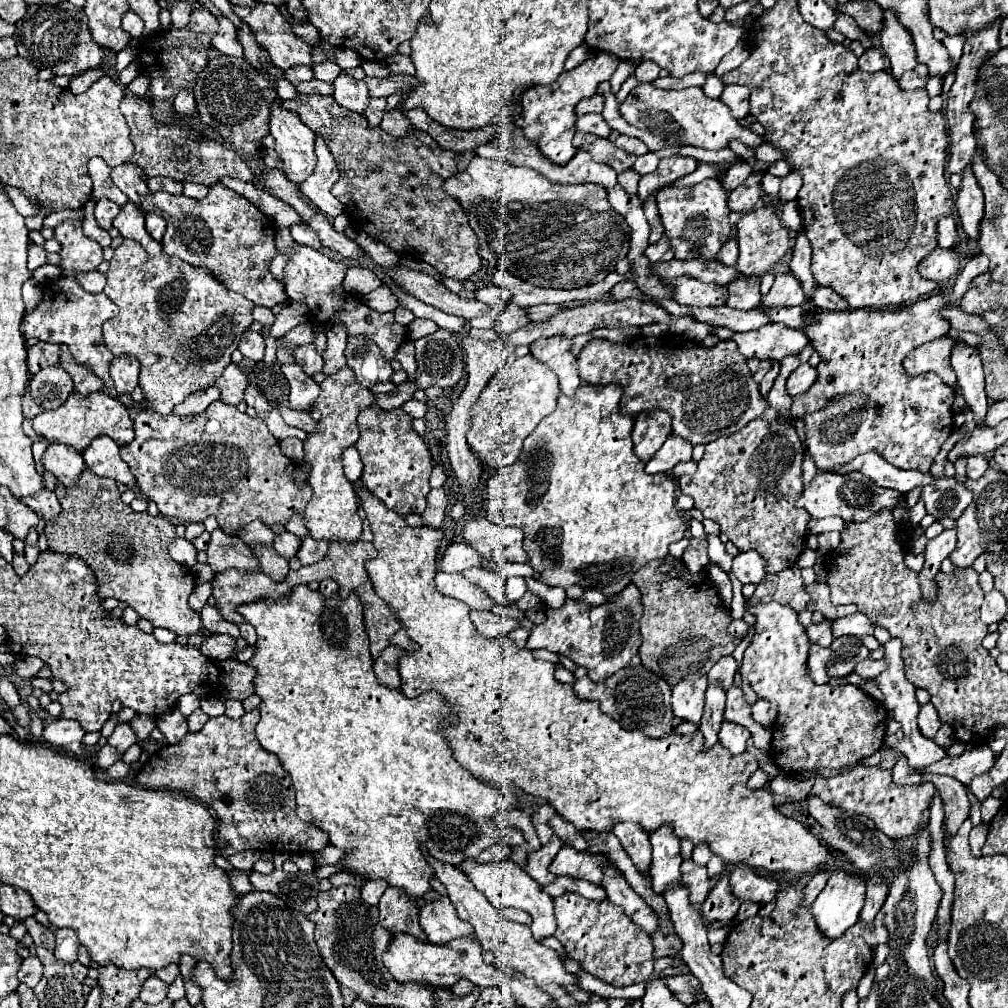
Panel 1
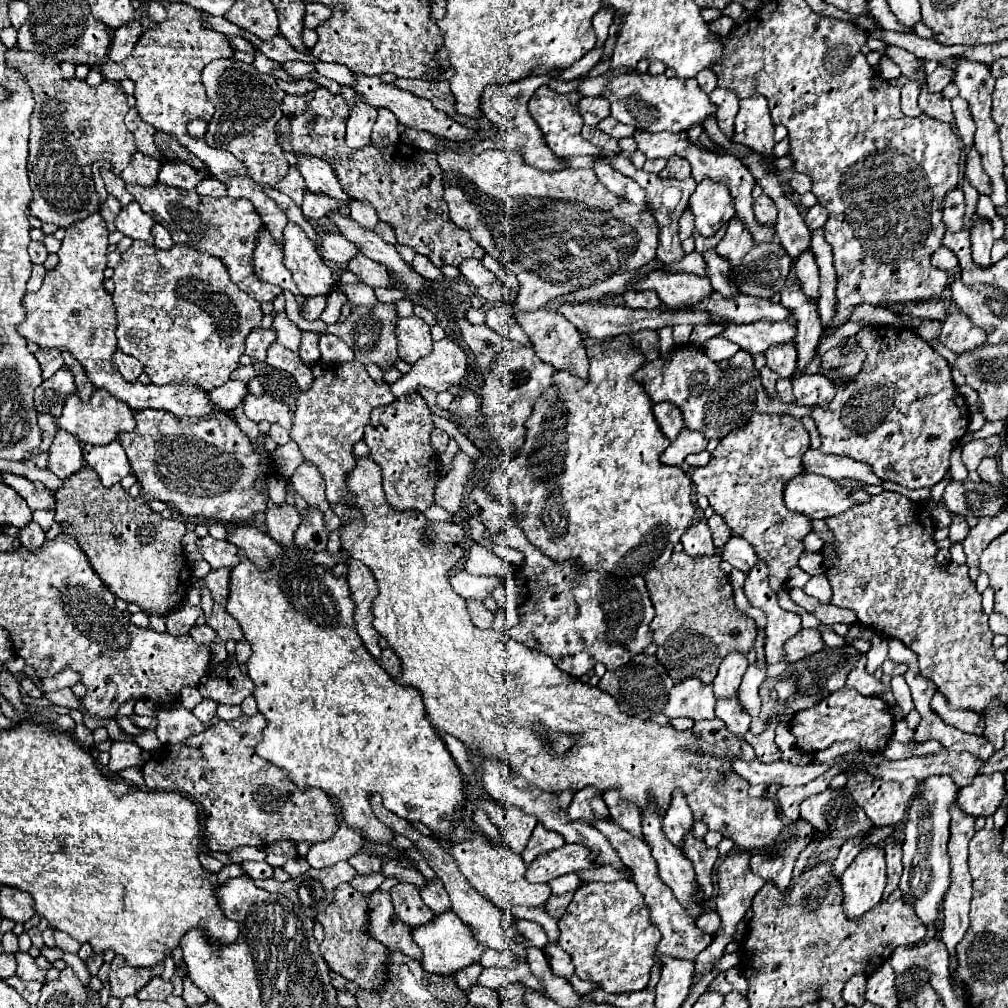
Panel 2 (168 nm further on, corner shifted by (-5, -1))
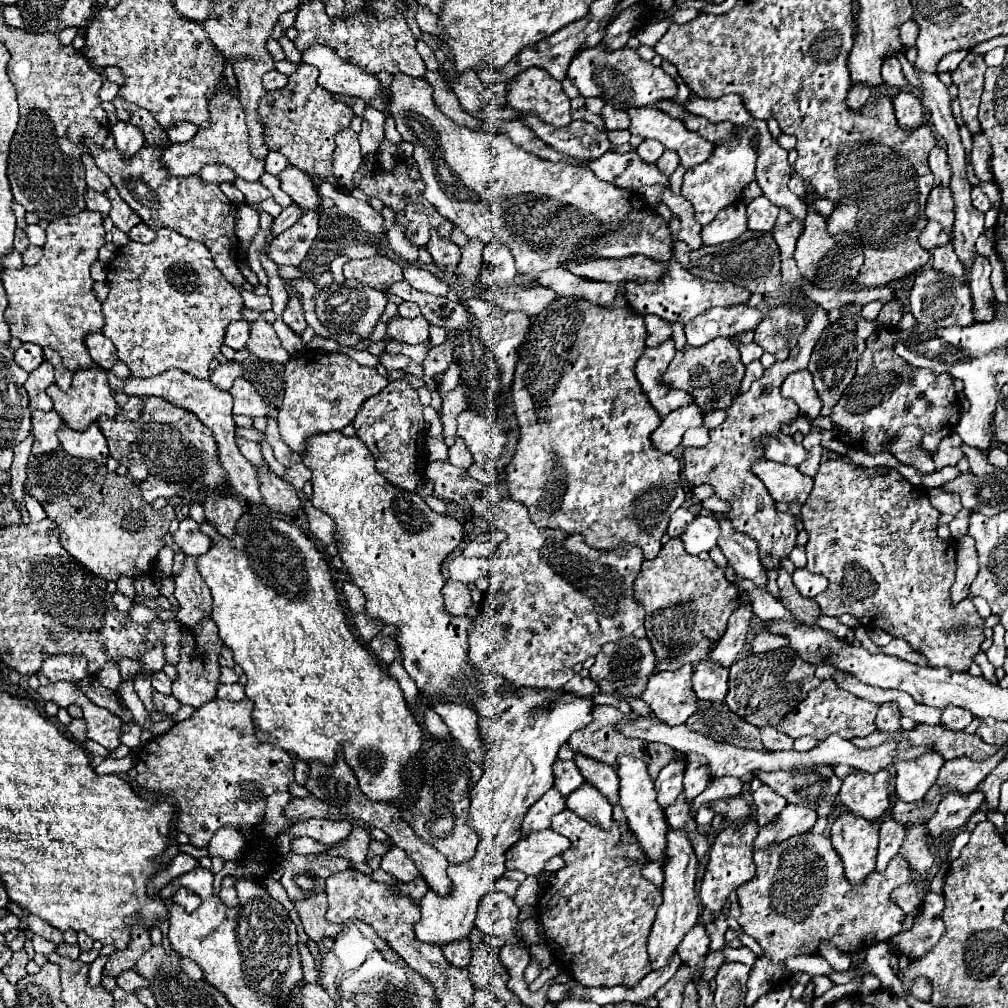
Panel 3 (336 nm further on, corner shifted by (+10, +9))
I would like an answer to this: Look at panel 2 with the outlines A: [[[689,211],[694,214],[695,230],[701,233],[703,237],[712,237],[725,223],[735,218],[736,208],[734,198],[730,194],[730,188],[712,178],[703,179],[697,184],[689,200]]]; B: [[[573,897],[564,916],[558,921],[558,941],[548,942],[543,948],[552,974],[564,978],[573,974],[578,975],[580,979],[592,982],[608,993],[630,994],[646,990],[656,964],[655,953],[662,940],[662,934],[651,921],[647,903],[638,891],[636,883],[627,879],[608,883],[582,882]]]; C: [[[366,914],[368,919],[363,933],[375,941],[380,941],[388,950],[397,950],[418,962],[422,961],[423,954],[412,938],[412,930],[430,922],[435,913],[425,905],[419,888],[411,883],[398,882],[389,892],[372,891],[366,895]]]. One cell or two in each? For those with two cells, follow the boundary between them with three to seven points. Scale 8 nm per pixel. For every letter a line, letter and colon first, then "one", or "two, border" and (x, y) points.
A: one
B: two, border (557, 941), (571, 959), (575, 973)
C: two, border (389, 891), (395, 914), (413, 927)

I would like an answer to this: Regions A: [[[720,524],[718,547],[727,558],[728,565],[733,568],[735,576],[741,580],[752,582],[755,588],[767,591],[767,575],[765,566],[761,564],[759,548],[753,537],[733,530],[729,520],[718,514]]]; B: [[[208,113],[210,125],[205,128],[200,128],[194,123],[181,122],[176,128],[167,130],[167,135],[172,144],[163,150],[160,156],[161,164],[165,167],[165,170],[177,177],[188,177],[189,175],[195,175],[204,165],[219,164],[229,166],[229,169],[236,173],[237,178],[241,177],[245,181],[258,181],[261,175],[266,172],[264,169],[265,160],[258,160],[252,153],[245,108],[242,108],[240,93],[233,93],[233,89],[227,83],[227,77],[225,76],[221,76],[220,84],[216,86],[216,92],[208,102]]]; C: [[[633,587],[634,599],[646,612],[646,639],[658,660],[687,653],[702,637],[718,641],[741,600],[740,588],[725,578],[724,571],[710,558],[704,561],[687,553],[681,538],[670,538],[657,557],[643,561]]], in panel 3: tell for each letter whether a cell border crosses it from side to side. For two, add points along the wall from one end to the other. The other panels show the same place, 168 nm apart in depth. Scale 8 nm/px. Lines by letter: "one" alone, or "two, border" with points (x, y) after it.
A: one
B: two, border (199, 127), (187, 140), (172, 144)
C: one

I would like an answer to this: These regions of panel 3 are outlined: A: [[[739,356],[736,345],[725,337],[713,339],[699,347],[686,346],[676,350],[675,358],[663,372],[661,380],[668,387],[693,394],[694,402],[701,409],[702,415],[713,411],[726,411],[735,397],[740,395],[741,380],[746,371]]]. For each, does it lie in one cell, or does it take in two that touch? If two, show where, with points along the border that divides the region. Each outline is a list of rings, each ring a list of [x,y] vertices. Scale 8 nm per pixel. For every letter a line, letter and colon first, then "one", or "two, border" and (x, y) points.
A: one

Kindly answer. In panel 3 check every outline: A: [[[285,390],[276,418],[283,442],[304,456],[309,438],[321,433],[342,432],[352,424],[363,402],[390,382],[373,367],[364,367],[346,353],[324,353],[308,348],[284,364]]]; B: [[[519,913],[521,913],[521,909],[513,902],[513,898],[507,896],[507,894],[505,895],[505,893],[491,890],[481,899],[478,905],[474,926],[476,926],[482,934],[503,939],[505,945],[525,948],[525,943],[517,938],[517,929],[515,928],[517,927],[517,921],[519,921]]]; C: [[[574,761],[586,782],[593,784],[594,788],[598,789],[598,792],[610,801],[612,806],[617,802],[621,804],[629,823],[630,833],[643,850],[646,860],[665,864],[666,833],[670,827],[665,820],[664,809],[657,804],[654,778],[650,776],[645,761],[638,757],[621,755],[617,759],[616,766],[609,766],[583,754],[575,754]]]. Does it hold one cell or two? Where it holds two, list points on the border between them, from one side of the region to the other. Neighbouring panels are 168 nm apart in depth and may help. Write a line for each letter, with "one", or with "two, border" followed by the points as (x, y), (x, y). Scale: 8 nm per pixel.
A: one
B: one
C: two, border (614, 766), (619, 779), (617, 785), (618, 801)

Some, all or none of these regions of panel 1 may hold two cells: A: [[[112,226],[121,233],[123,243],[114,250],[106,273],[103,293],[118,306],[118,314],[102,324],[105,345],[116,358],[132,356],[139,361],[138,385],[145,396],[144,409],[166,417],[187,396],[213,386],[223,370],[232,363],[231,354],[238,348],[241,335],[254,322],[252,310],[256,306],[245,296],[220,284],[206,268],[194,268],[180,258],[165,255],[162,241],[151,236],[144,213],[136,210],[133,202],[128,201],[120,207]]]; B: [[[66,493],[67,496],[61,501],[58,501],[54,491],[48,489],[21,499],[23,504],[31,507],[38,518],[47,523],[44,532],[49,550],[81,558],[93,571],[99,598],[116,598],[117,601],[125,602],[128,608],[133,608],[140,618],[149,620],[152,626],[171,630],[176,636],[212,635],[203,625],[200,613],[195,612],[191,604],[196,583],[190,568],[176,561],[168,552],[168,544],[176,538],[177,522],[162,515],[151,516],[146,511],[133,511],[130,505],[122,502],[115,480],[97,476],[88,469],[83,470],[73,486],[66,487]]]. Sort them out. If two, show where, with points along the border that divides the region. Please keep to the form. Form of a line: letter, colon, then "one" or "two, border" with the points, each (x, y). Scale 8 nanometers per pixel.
A: two, border (123, 239), (134, 239), (151, 256), (162, 253)
B: two, border (60, 501), (61, 508), (58, 516), (47, 525)

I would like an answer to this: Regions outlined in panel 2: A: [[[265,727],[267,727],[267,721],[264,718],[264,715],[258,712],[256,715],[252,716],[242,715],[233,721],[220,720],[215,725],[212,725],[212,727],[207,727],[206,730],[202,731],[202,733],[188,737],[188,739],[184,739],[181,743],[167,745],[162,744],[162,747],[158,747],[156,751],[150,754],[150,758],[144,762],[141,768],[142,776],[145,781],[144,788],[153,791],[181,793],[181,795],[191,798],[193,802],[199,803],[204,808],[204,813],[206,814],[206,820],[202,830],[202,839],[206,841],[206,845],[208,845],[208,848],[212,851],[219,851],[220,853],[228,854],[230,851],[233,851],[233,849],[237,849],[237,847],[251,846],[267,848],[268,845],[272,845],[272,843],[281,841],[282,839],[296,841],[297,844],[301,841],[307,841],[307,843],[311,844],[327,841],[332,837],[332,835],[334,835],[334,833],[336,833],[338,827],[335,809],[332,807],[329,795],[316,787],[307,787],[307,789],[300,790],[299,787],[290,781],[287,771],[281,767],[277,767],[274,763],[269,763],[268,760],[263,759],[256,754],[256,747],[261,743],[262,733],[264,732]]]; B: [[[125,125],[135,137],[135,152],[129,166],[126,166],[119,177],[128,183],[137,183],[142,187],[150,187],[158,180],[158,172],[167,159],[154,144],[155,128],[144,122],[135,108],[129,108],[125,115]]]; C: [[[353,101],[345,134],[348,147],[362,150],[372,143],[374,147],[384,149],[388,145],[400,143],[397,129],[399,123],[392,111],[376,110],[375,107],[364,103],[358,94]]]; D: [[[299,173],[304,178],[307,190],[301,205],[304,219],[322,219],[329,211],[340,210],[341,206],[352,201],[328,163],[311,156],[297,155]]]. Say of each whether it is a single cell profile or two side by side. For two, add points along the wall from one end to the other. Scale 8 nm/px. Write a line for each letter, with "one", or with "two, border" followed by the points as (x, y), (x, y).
A: one
B: two, border (136, 148), (158, 158), (162, 162)
C: two, border (377, 110), (370, 132), (371, 142)
D: two, border (306, 190), (327, 194), (347, 203)

